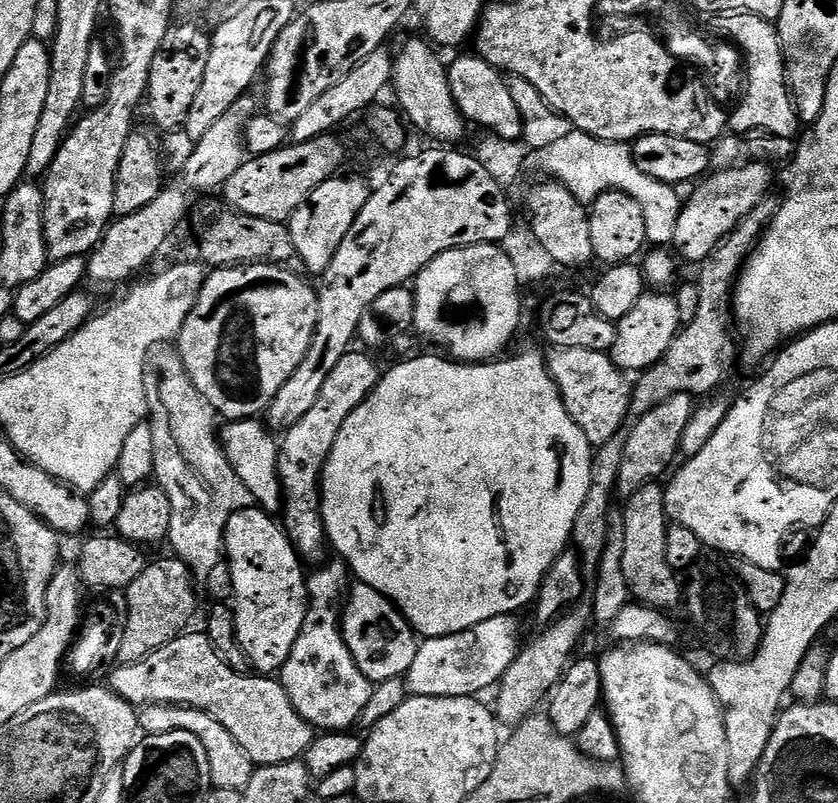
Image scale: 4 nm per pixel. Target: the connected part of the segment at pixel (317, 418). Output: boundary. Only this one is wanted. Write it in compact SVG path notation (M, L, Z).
M355 354L344 356L326 382L320 403L313 406L310 414L306 414L306 418L299 420L293 428L287 429L285 436L288 437L284 440L284 448L282 447L278 475L282 481L283 499L287 503L289 500L298 511L312 512L315 508L317 511L318 485L321 483L334 446L340 441L349 421L369 403L381 379L382 372L376 369L376 364L370 357Z

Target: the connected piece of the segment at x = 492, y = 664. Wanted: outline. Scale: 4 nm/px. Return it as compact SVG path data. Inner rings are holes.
M508 618L485 627L479 633L481 636L465 648L455 648L452 645L455 643L447 639L425 639L420 644L420 653L416 656L410 673L411 691L418 696L479 697L480 692L487 688L495 689L522 649L522 642L519 640L520 628L514 621L515 619Z

